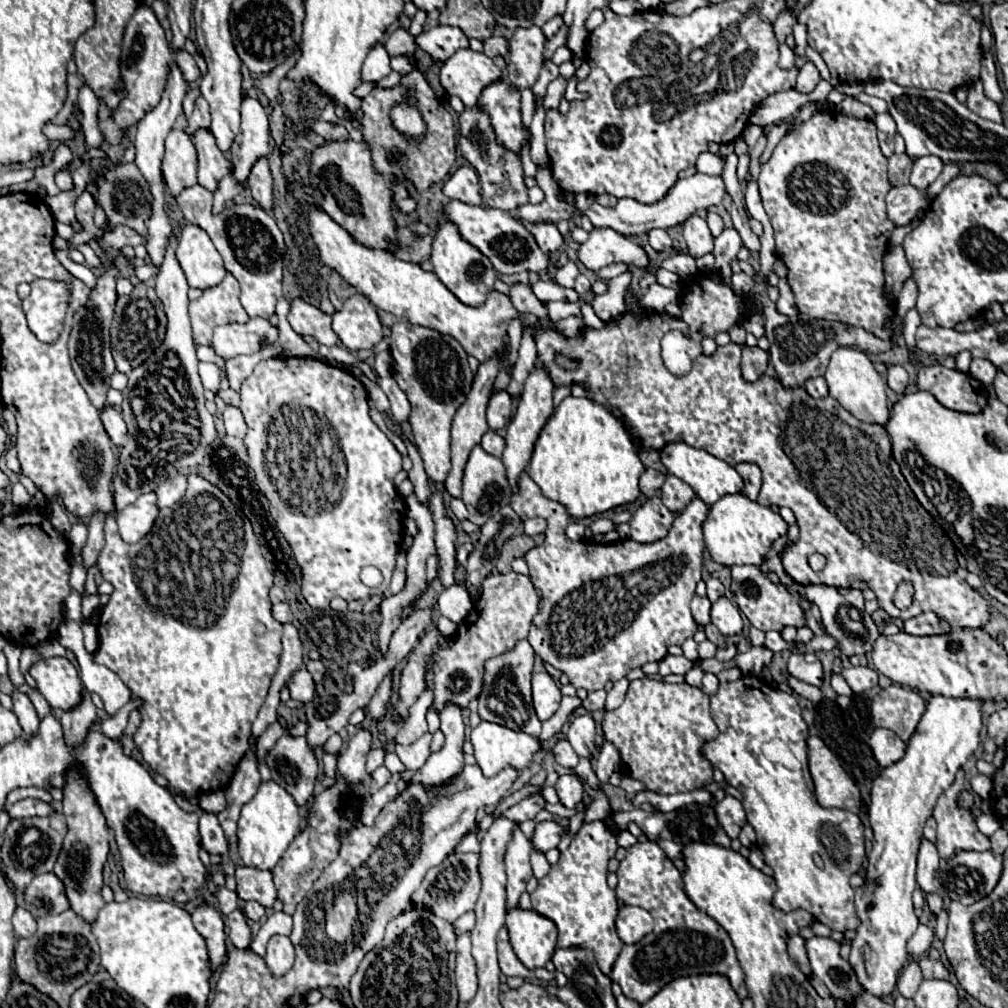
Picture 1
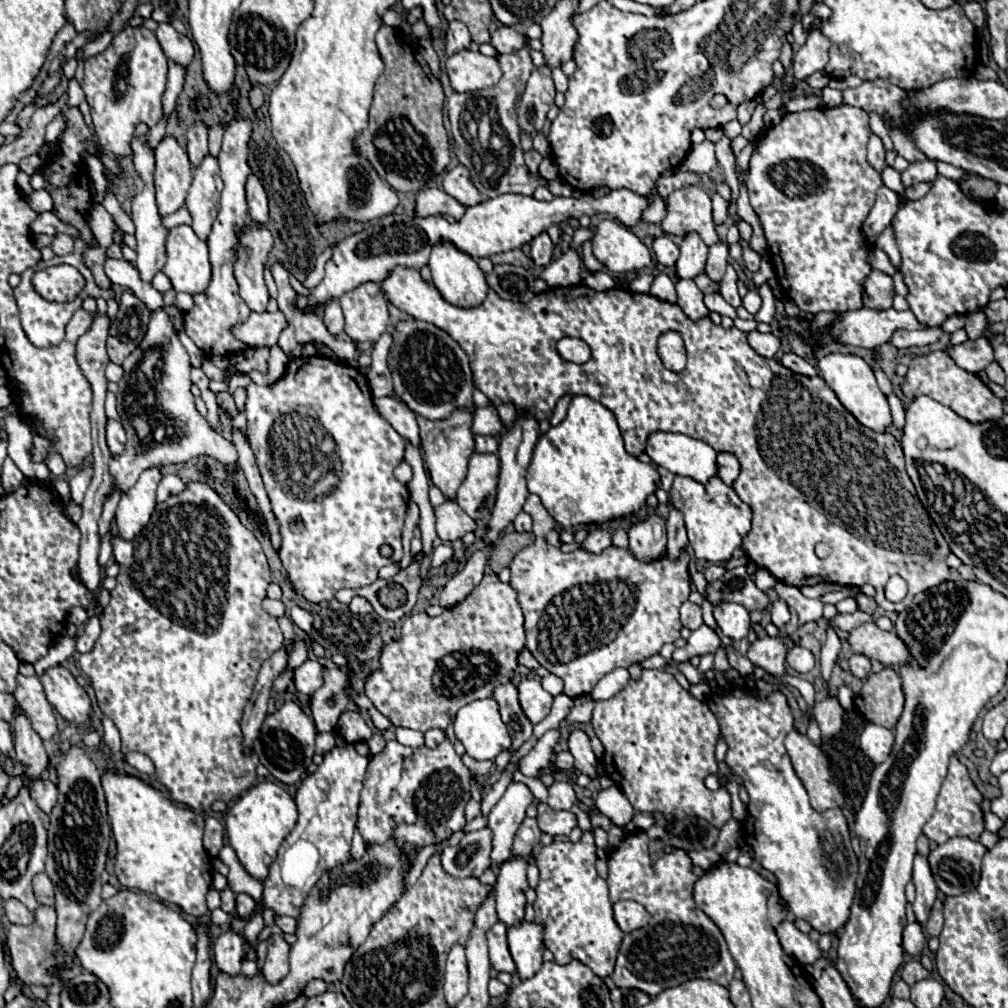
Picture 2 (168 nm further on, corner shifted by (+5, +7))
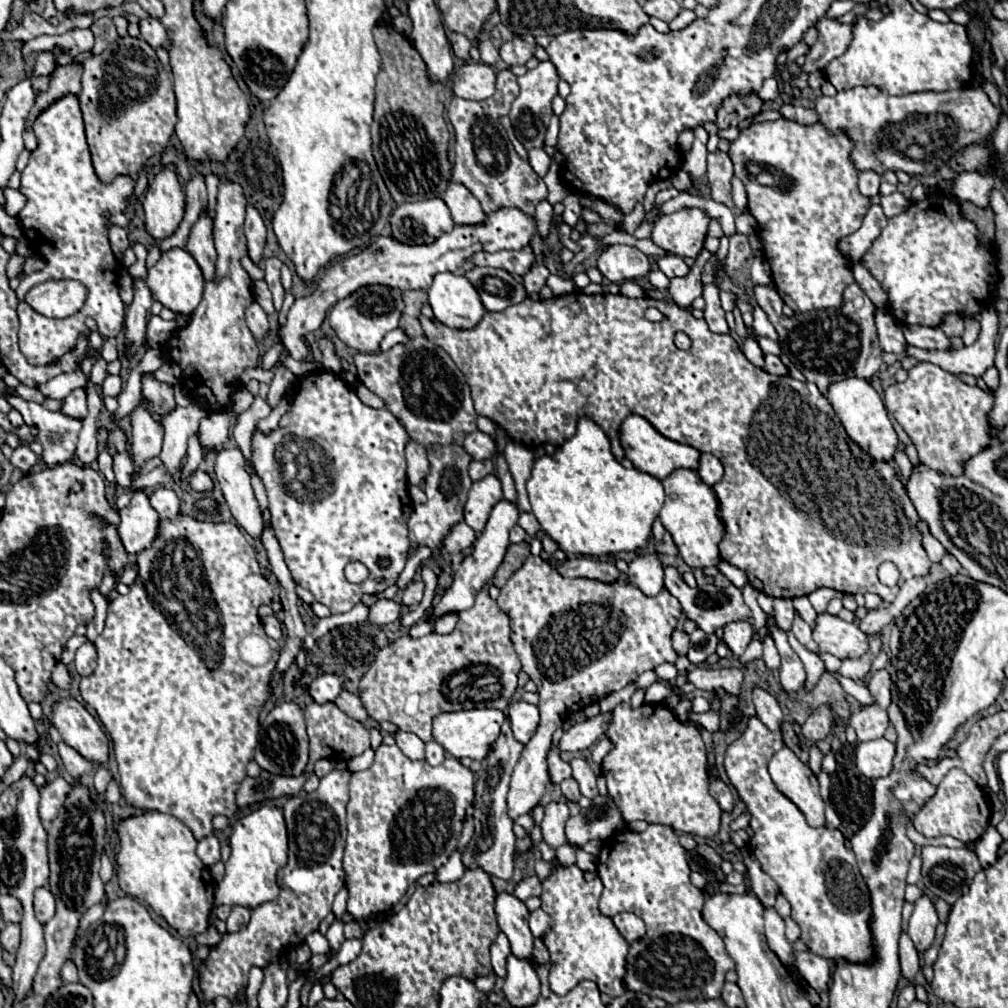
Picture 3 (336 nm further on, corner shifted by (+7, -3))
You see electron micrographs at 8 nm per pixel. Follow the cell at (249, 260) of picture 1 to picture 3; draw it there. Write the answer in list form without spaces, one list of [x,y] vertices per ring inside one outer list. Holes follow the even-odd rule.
[[[250,304],[248,310],[246,310],[246,322],[248,322],[248,328],[252,330],[252,334],[260,340],[268,334],[270,330],[270,324],[268,324],[268,316],[266,312],[262,310],[260,304]]]

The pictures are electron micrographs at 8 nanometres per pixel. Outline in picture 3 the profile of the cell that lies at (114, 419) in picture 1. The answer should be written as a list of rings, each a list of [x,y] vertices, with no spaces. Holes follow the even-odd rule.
[[[122,450],[120,454],[114,454],[114,474],[116,480],[122,488],[128,488],[134,476],[134,464],[130,460],[130,454],[126,450]]]

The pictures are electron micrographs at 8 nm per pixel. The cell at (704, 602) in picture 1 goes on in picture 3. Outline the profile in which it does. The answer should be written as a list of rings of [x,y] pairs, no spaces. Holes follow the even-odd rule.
[[[676,628],[672,634],[672,646],[678,654],[686,654],[690,648],[690,634],[684,632],[682,628]]]

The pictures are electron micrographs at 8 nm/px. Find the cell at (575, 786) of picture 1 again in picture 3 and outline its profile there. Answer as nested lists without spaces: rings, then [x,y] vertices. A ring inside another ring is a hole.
[[[550,802],[544,812],[544,820],[540,824],[542,828],[542,838],[552,846],[558,848],[566,844],[564,836],[564,822],[570,818],[570,810],[566,802]]]

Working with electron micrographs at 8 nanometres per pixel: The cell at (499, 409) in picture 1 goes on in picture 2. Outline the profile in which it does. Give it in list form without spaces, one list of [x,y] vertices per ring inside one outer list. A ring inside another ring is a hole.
[[[490,404],[486,408],[478,408],[474,412],[474,420],[472,420],[472,432],[474,434],[482,434],[482,436],[496,436],[504,430],[496,408]]]

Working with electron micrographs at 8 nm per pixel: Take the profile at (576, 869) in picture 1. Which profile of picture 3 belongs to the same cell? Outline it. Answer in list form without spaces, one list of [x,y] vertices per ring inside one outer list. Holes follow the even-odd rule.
[[[556,858],[550,862],[550,876],[542,882],[542,910],[552,918],[552,928],[542,936],[544,946],[550,952],[550,988],[564,996],[582,980],[598,984],[600,992],[610,996],[624,994],[626,954],[628,942],[620,938],[614,922],[600,914],[598,902],[602,894],[600,878],[586,880],[584,872],[572,864],[562,866]]]

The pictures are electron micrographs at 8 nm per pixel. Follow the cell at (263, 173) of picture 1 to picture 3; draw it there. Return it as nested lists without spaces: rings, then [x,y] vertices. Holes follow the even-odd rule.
[[[248,204],[248,208],[246,208],[244,232],[246,232],[246,240],[248,240],[248,256],[252,258],[252,262],[262,264],[262,250],[266,244],[266,226],[264,226],[260,212],[252,204]]]

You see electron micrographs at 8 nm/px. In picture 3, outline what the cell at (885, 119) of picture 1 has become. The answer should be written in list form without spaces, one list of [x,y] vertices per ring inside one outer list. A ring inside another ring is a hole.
[[[864,170],[864,172],[860,172],[858,186],[864,196],[876,196],[878,188],[880,188],[880,176],[874,170]]]

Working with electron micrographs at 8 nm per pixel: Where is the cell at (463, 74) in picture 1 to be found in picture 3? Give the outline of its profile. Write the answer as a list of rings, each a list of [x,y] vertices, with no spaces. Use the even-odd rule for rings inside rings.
[[[468,62],[462,64],[452,78],[452,90],[464,100],[486,100],[494,94],[496,72],[488,64]]]

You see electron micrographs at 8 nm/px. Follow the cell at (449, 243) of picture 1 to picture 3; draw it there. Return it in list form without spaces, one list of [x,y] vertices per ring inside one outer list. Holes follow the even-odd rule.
[[[440,272],[428,290],[428,302],[434,316],[450,328],[472,328],[484,316],[484,304],[478,290],[462,274]]]

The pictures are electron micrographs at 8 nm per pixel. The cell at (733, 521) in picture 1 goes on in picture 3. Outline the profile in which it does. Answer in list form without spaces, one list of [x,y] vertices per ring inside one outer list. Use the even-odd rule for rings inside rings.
[[[676,470],[662,480],[666,502],[660,510],[664,528],[672,534],[680,556],[690,568],[708,568],[720,562],[720,538],[724,538],[724,522],[720,522],[720,502],[712,486],[704,486],[694,470]]]

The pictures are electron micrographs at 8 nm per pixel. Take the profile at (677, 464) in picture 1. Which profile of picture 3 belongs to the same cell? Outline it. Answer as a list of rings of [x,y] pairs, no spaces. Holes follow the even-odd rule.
[[[636,414],[628,416],[622,424],[622,446],[624,446],[626,458],[634,464],[634,468],[638,468],[658,480],[664,480],[674,470],[680,470],[680,468],[696,470],[696,466],[700,466],[700,452],[696,448],[664,438],[648,420],[644,420],[642,416],[636,416]]]

